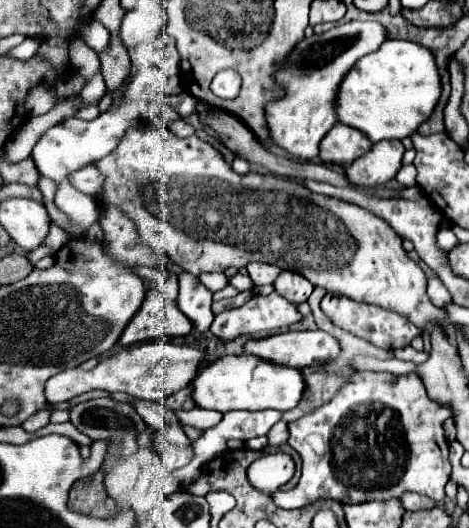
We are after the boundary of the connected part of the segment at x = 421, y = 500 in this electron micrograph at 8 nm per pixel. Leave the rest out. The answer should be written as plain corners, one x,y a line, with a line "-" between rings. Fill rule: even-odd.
409,492
407,496
403,496
401,502
403,502
405,508
411,510
411,512
417,512
417,510
431,510
431,508
437,506
435,500
425,498
425,496
421,496
421,494
411,494
411,492

